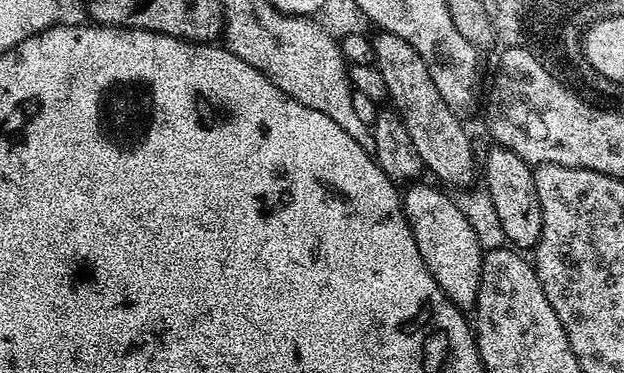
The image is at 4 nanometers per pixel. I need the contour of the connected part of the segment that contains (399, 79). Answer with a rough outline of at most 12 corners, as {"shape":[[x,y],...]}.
{"shape":[[395,33],[375,65],[425,169],[464,188],[474,152],[423,57]]}

